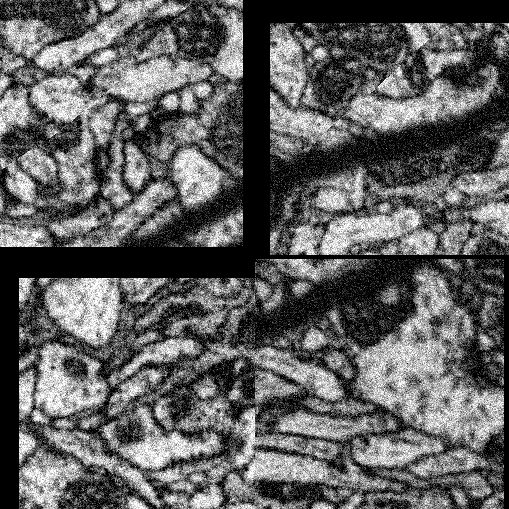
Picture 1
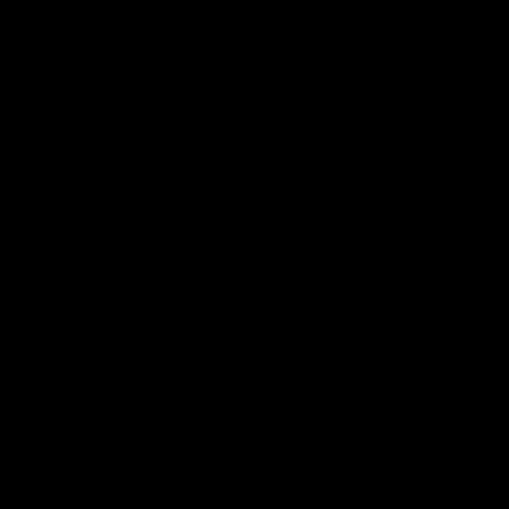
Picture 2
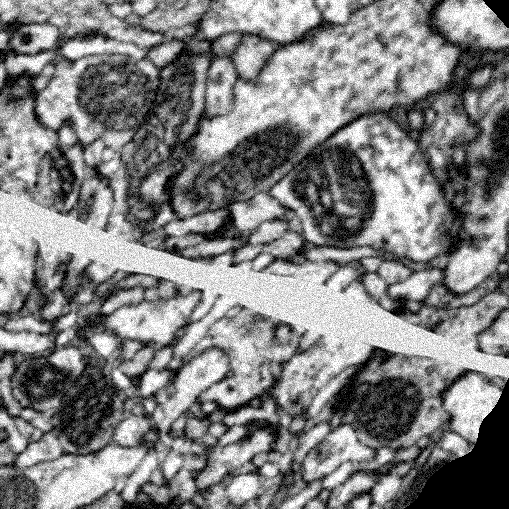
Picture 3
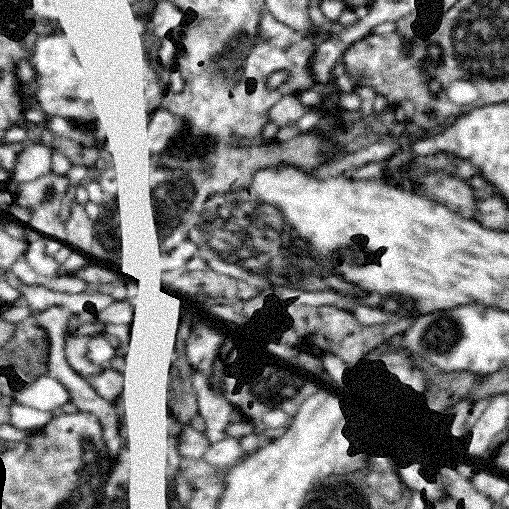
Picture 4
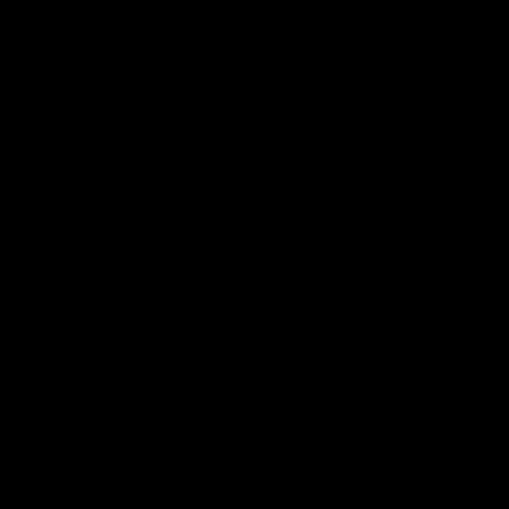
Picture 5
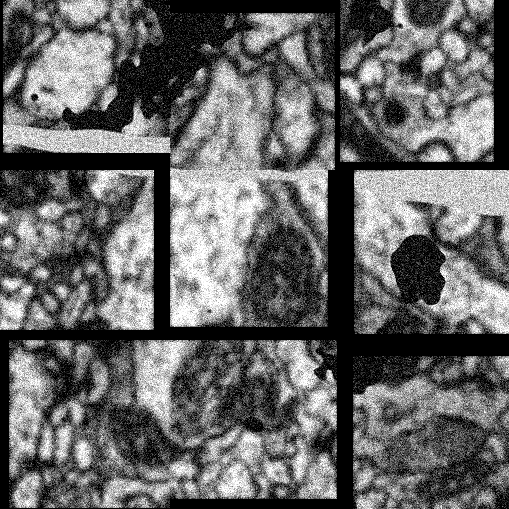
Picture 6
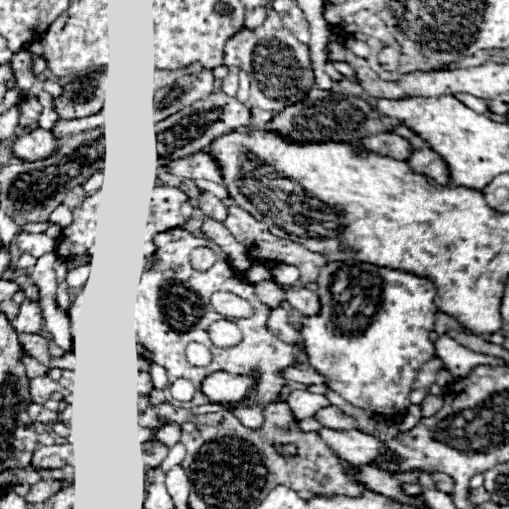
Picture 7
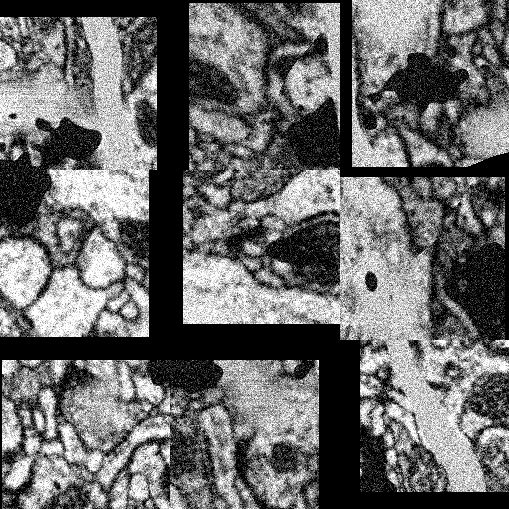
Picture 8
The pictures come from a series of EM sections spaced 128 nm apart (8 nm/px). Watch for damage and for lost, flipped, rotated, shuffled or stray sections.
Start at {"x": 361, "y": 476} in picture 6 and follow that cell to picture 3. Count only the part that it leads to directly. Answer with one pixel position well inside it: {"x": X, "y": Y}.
{"x": 130, "y": 432}

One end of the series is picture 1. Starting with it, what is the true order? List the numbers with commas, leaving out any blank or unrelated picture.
1, 3, 7, 4, 8, 6

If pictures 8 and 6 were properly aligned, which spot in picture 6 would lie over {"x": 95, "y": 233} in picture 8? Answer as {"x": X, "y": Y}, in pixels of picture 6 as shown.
{"x": 460, "y": 229}

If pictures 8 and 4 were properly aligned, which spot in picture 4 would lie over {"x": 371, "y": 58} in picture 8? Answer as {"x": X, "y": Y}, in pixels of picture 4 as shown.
{"x": 490, "y": 295}

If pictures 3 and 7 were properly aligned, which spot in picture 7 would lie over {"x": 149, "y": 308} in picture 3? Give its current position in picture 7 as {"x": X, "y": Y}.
{"x": 176, "y": 220}

